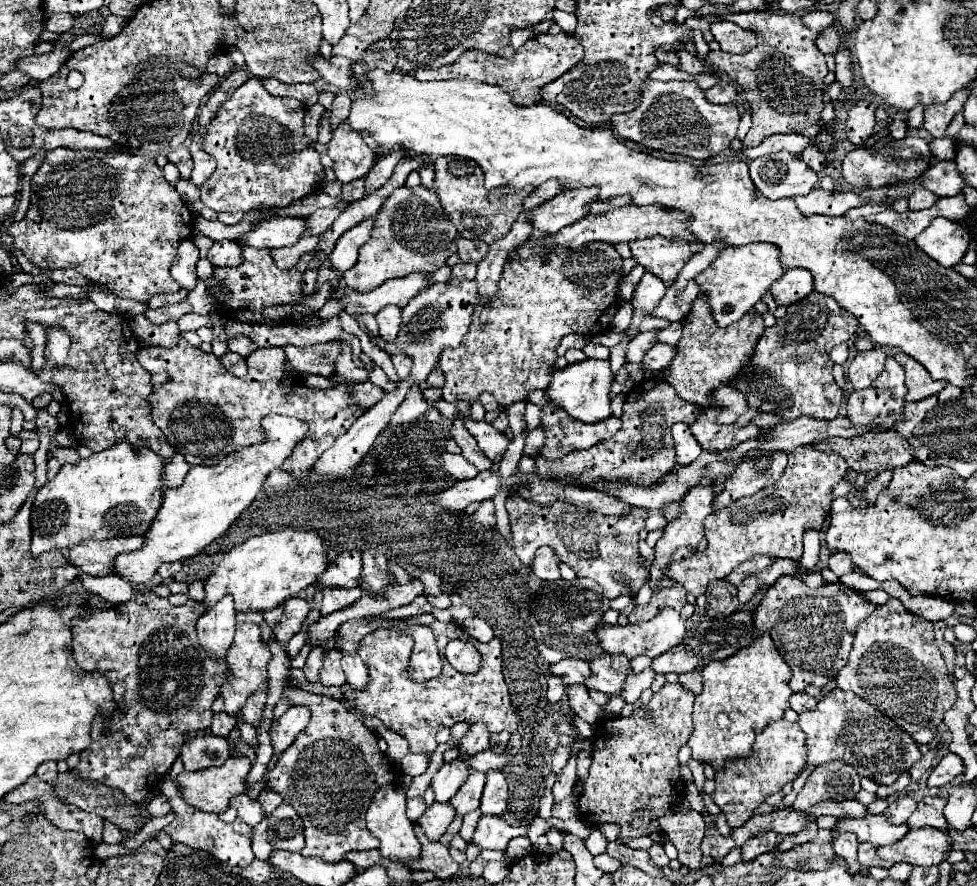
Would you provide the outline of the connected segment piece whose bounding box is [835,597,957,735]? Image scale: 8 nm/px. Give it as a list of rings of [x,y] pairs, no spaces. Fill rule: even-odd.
[[[889,599],[877,611],[873,611],[855,633],[855,641],[849,653],[849,663],[837,675],[837,687],[853,691],[861,699],[873,705],[883,705],[885,715],[891,717],[909,735],[929,727],[935,729],[943,721],[943,713],[953,707],[957,699],[955,685],[947,677],[945,661],[935,645],[933,623],[907,613],[899,599]],[[885,693],[899,693],[901,701],[885,703]]]

